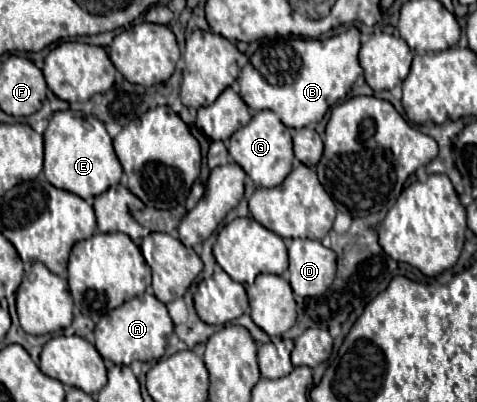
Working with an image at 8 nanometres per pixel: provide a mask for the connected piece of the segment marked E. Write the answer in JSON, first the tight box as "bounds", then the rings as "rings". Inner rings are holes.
{"bounds":[43,110,123,200],"rings":[[[71,110],[55,112],[49,118],[45,138],[43,173],[45,178],[61,190],[73,192],[83,200],[91,200],[111,186],[117,186],[123,174],[121,162],[113,150],[113,140],[101,120],[95,116],[75,116]]]}

